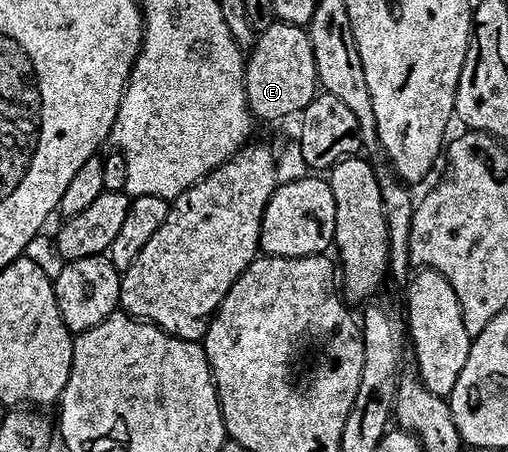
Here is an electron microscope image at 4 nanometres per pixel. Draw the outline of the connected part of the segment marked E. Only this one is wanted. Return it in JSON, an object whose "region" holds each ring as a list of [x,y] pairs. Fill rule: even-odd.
{"region":[[[275,20],[266,30],[258,33],[246,57],[244,90],[248,109],[257,122],[280,121],[291,113],[299,114],[312,102],[318,92],[318,82],[305,26]]]}

